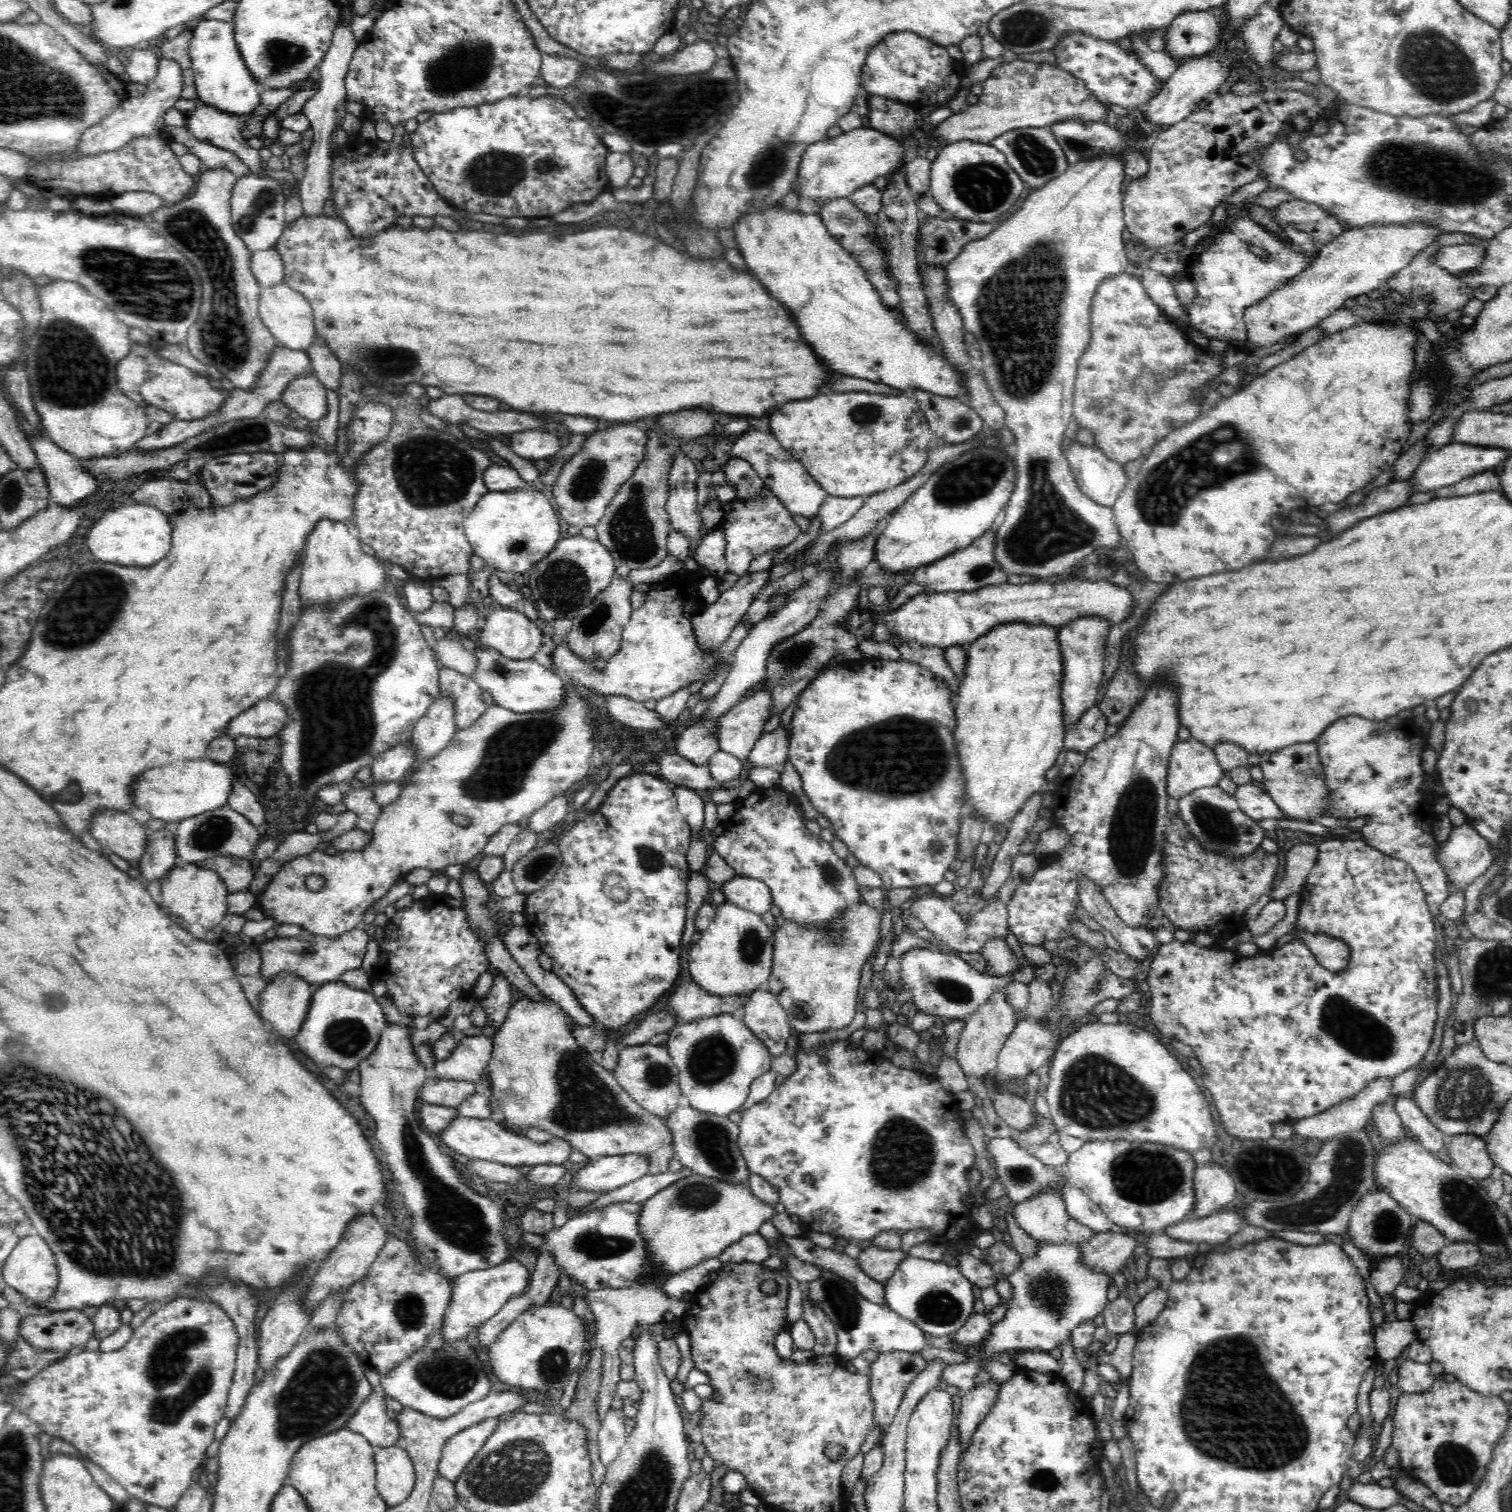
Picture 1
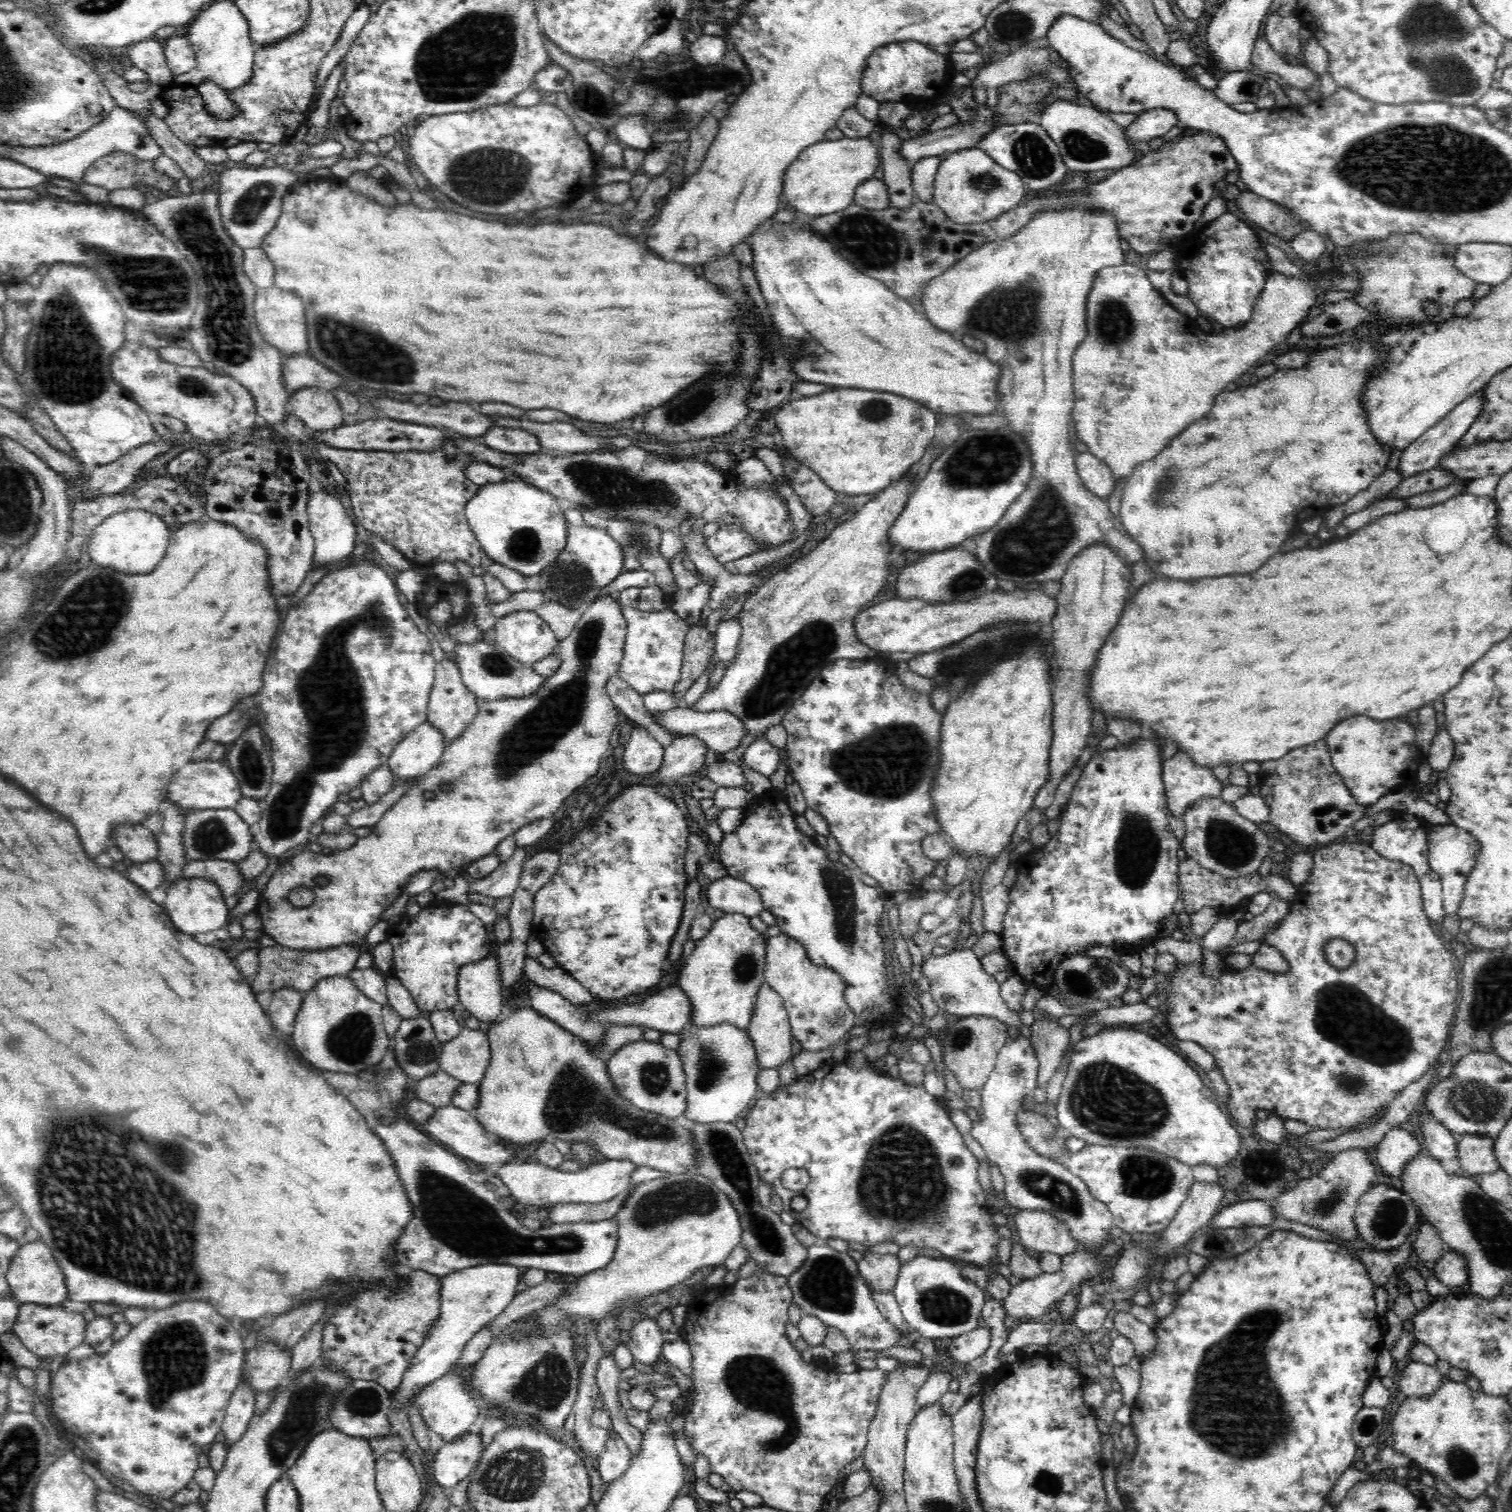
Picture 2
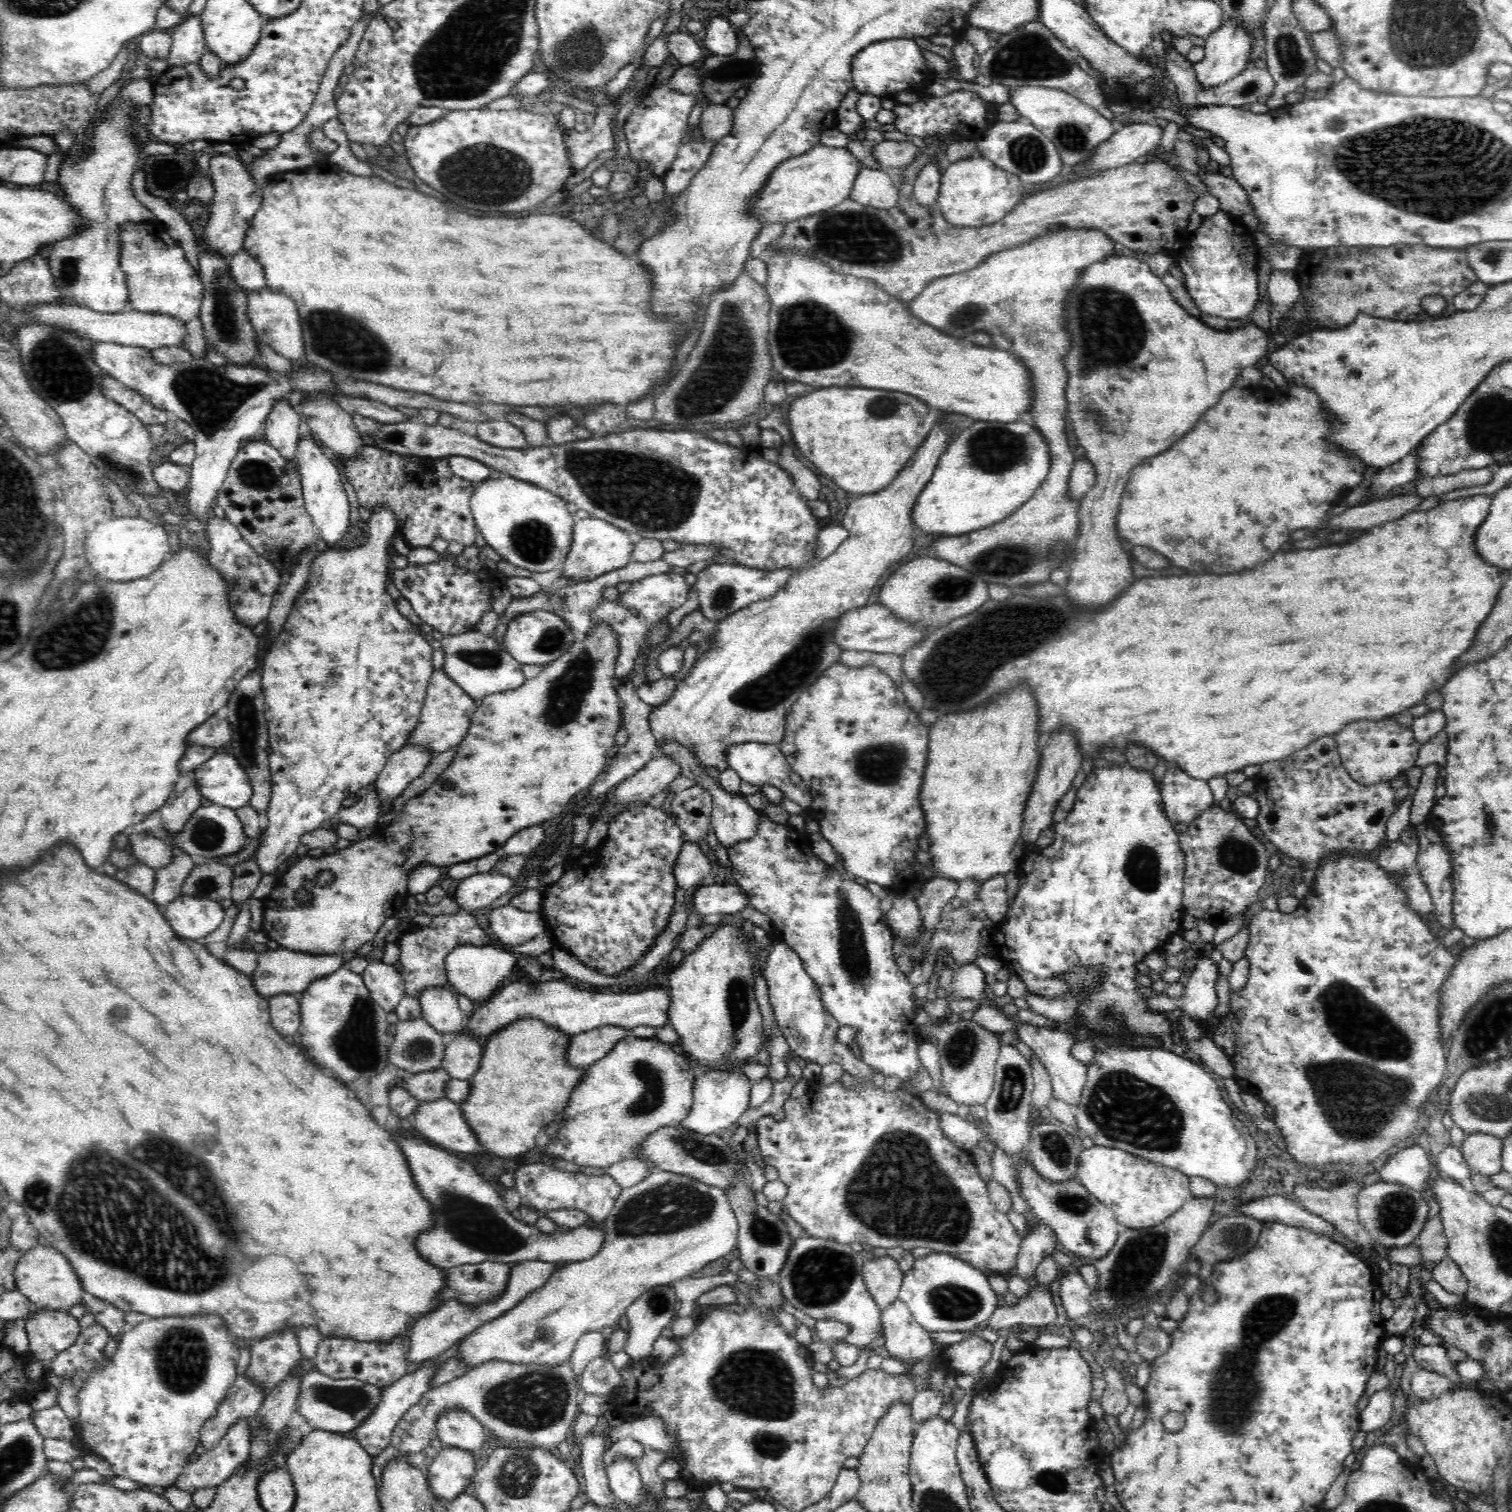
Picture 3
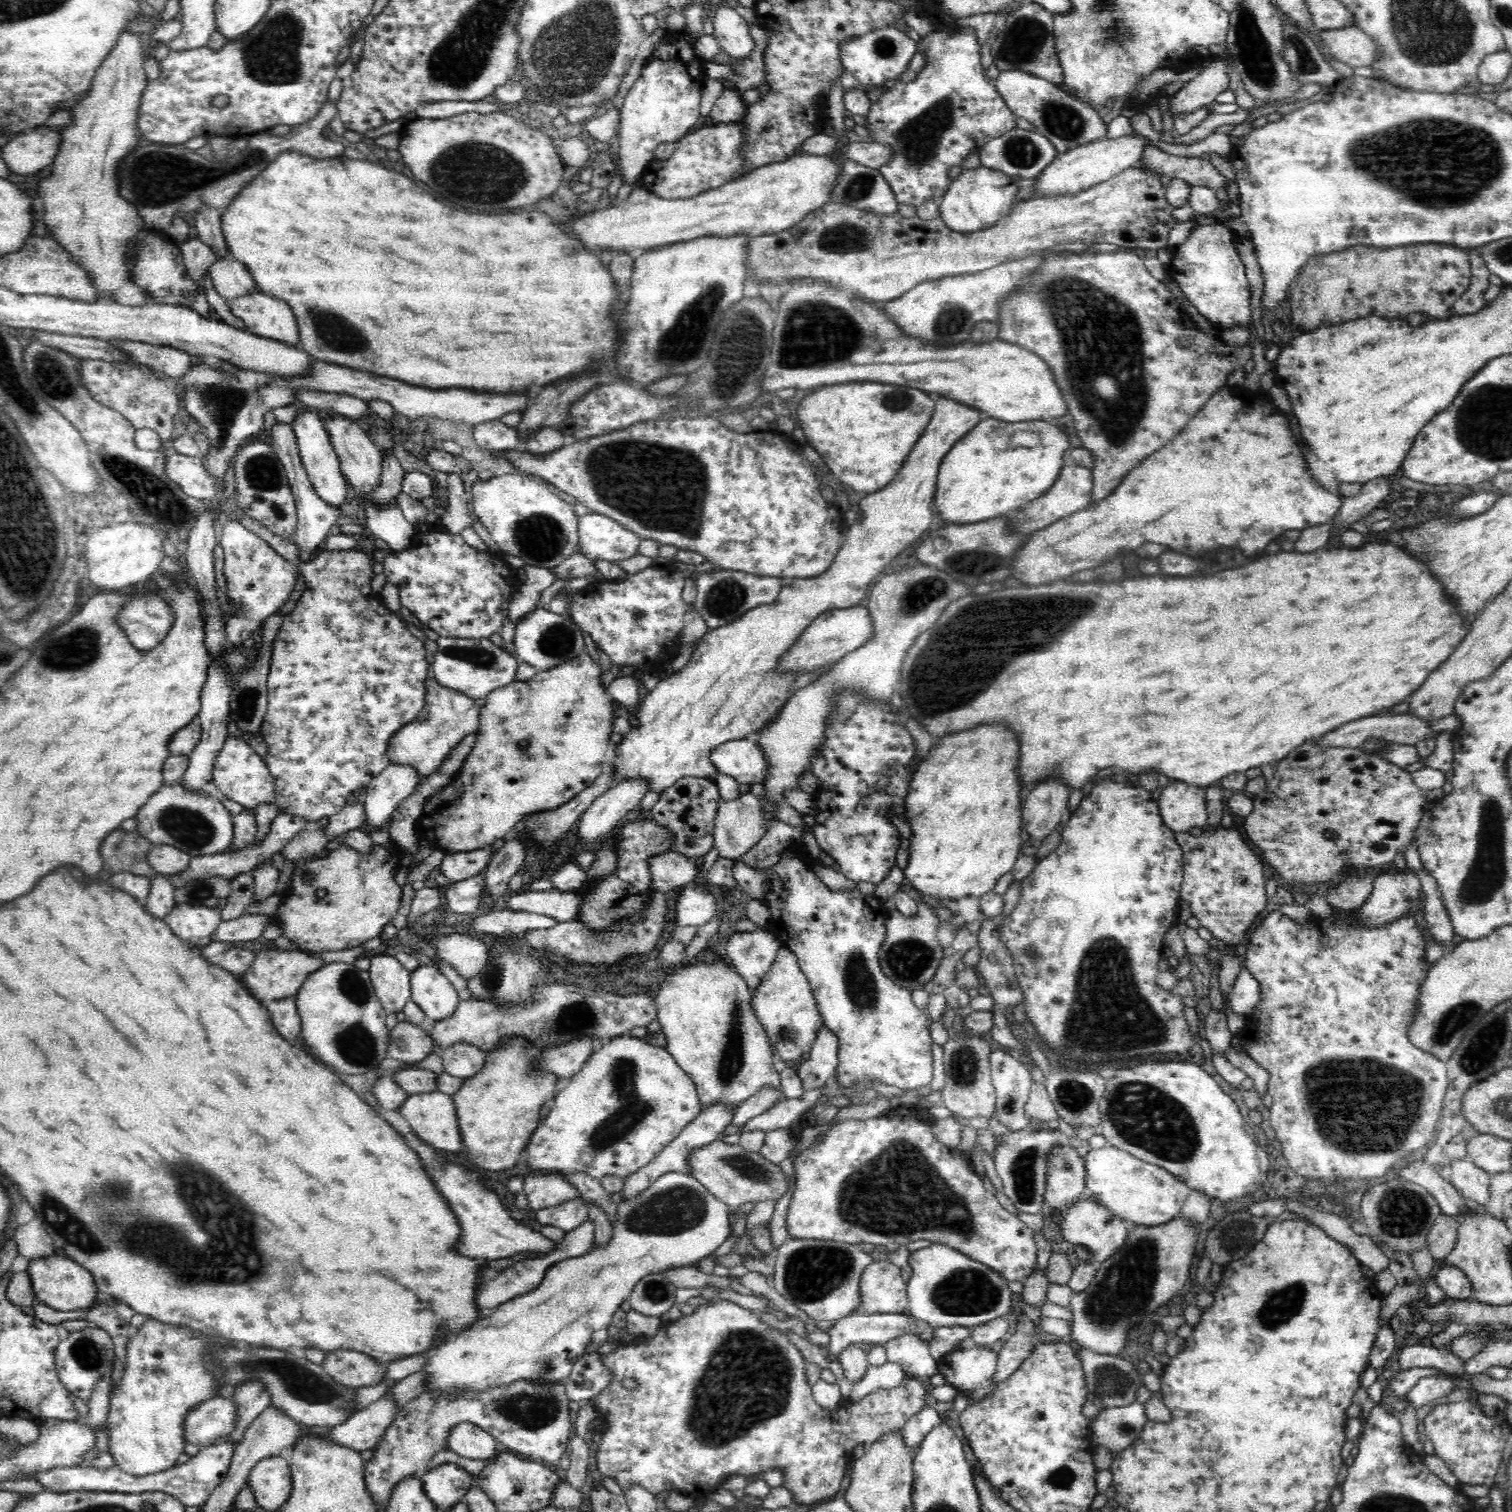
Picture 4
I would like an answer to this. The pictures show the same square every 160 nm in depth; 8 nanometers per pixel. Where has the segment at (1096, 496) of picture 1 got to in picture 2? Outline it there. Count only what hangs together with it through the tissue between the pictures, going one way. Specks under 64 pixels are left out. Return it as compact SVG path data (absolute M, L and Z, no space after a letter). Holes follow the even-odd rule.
M1084 450L1076 452L1075 465L1079 477L1090 492L1103 499L1110 496L1116 480L1104 461Z

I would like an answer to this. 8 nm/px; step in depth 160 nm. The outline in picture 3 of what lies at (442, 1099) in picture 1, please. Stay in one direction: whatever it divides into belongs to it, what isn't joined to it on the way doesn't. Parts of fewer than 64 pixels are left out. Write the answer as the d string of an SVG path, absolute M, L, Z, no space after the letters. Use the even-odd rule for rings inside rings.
M440 1068L413 1074L403 1080L401 1086L421 1102L437 1101L445 1097L445 1088L450 1079L450 1074Z

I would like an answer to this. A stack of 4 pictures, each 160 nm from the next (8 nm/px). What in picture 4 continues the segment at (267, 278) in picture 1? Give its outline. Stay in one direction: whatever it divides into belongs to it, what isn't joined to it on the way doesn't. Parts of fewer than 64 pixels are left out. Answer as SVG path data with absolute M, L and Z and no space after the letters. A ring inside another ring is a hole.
M231 254L224 260L209 266L208 274L214 283L214 290L224 299L230 301L258 290L248 267Z

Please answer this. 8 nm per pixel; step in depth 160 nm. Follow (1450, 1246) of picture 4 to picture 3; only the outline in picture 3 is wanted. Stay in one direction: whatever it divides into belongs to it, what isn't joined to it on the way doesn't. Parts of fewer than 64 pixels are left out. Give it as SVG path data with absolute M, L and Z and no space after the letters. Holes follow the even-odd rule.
M1440 1216L1428 1219L1428 1222L1424 1224L1424 1228L1416 1240L1423 1262L1432 1261L1438 1264L1447 1258L1449 1245L1443 1226L1444 1223Z

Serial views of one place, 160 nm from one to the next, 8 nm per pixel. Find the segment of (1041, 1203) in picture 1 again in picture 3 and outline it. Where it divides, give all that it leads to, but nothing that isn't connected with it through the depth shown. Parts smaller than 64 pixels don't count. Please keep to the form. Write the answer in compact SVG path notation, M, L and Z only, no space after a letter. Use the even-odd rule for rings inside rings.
M1040 1222L1037 1227L1022 1238L1020 1253L1017 1257L1018 1275L1026 1279L1034 1279L1040 1262L1049 1255L1058 1255L1058 1244L1050 1226Z

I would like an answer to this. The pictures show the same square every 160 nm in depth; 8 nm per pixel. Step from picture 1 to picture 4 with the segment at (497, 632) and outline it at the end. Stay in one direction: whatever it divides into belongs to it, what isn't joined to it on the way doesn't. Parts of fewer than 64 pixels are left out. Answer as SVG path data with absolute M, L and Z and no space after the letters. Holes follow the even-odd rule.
M538 606L522 620L517 621L513 638L515 656L520 662L531 664L539 670L556 668L558 664L570 662L580 654L587 652L582 631L568 613L554 614Z

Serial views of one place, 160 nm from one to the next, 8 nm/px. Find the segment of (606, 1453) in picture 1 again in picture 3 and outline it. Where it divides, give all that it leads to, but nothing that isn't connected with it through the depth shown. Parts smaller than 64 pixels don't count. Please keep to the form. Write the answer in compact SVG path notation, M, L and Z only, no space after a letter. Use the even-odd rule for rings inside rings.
M616 1457L606 1469L610 1489L622 1507L642 1504L643 1482L636 1463L627 1457Z

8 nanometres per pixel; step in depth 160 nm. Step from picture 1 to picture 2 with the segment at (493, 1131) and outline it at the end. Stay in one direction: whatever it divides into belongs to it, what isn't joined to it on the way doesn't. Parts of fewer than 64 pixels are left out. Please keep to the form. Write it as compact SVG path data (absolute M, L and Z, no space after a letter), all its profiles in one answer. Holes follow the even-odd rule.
M452 1104L437 1107L434 1114L423 1125L424 1132L432 1140L442 1142L448 1146L452 1152L458 1152L464 1158L470 1158L478 1164L490 1164L490 1162L506 1162L514 1156L514 1150L504 1146L503 1142L498 1141L494 1136L490 1136L486 1129L477 1121L473 1111L462 1110Z

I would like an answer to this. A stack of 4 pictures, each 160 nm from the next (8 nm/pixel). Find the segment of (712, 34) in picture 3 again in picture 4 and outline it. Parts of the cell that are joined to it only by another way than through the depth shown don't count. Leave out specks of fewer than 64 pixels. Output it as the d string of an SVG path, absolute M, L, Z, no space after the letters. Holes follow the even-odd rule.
M720 7L714 14L713 35L718 39L721 50L733 58L750 56L754 50L754 41L750 35L750 25L734 9Z

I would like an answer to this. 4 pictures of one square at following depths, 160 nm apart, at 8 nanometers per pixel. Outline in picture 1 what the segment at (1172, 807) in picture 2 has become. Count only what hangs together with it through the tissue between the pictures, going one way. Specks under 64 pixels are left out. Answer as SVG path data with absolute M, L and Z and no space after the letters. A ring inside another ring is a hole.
M1177 740L1171 750L1167 772L1169 798L1177 801L1206 786L1219 786L1226 772L1212 748L1194 740Z

